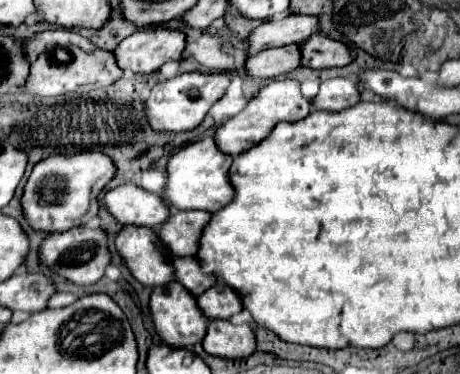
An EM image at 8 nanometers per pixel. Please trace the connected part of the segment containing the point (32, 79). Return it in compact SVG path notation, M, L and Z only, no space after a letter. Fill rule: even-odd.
M63 28L37 32L23 40L23 44L27 44L27 62L31 66L23 88L25 92L39 98L55 98L67 92L85 92L85 88L103 88L113 84L123 74L115 62L113 52L99 50L91 40Z

